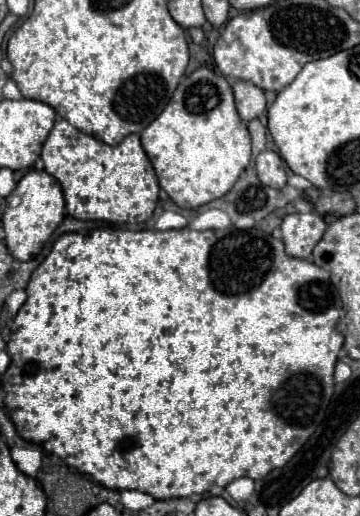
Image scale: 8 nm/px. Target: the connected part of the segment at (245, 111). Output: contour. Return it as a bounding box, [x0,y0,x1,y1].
[232,80,266,122]

